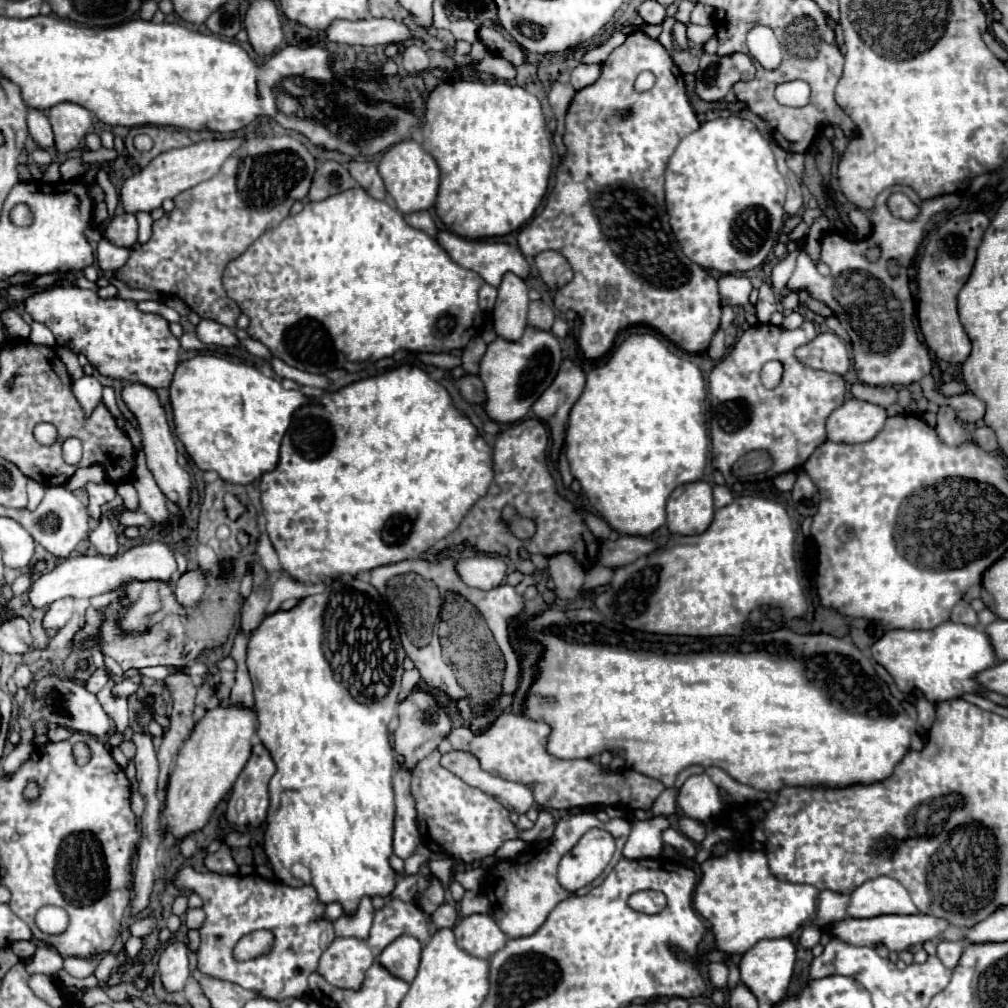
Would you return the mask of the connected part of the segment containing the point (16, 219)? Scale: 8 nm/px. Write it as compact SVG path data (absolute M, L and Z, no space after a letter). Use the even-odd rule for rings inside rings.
M26 205L14 207L14 211L12 211L10 217L12 217L12 223L16 223L16 225L30 225L32 223L32 215L30 215L30 211L28 211Z

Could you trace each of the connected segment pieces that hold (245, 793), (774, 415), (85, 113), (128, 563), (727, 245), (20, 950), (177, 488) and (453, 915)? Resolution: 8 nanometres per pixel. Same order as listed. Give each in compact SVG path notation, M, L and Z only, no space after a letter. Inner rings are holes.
M256 743L252 755L234 783L226 819L234 825L260 825L268 811L268 781L276 765L262 743Z
M804 321L798 329L786 331L776 325L764 325L758 323L744 331L744 335L738 339L734 345L732 353L722 359L710 373L708 377L708 393L710 393L710 407L712 407L712 445L714 445L714 467L722 471L726 477L726 483L734 483L736 477L732 475L732 465L744 457L750 451L766 451L772 457L772 467L764 473L764 477L776 477L780 473L792 471L796 467L802 467L804 461L814 453L818 445L826 441L826 419L834 409L838 409L844 403L844 393L846 393L846 381L842 375L826 373L826 371L814 371L806 365L802 365L794 357L794 349L800 347L802 343L808 343L810 339L816 337L816 327L812 321ZM770 359L780 359L784 365L784 375L778 387L774 389L764 389L760 381L760 371L764 363Z
M76 103L54 105L48 111L48 119L54 131L54 149L58 153L68 153L76 149L92 127L90 111Z
M152 541L152 543L138 545L130 551L126 551L124 555L116 555L116 557L96 555L96 557L64 559L52 571L42 573L32 583L32 587L28 591L30 605L34 609L44 609L46 605L54 603L56 599L62 599L62 597L68 597L68 595L76 597L76 599L92 599L96 595L118 591L124 585L130 585L134 581L166 581L166 579L170 579L170 575L174 575L178 571L178 563L176 563L176 553L178 551L180 549L172 543Z
M738 117L714 119L702 123L698 131L686 135L666 167L664 189L674 235L684 255L704 269L714 269L726 275L746 273L760 267L778 241L784 225L786 181L776 169L770 143L764 141L750 121Z
M16 941L10 945L10 949L14 951L14 955L24 961L24 963L30 963L34 953L36 953L36 943L34 941Z
M134 383L134 385L124 387L122 399L138 419L138 425L142 431L142 447L146 451L146 461L148 461L148 467L150 467L158 487L172 503L176 503L180 509L186 509L190 503L190 497L192 497L192 479L190 479L190 473L184 467L180 467L176 461L176 457L178 457L176 441L174 441L174 435L168 427L166 413L164 413L164 407L160 405L158 395L152 389L148 389L146 385Z
M444 903L444 905L440 905L440 907L434 911L432 921L434 921L434 925L436 925L438 929L442 929L442 927L454 927L456 921L458 921L458 911L456 911L452 905Z

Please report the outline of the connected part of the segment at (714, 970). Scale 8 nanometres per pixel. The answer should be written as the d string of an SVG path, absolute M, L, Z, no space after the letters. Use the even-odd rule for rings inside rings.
M712 963L708 969L710 969L710 983L714 987L726 987L728 967L724 963Z

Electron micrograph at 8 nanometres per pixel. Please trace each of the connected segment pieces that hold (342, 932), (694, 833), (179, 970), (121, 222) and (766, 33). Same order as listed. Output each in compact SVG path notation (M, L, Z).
M366 897L366 899L360 901L360 907L358 907L356 915L352 915L352 917L344 917L342 915L334 923L334 933L336 933L336 937L368 939L372 921L374 921L374 907L372 907L372 899Z
M682 816L677 821L679 829L695 844L700 844L706 836L706 827L696 820Z
M182 941L170 943L158 961L158 973L166 991L180 991L184 989L190 969L188 969L188 947Z
M132 213L116 215L106 227L106 239L118 247L132 247L138 241L138 221Z
M756 25L748 31L748 49L764 69L774 69L782 63L782 45L766 25Z

